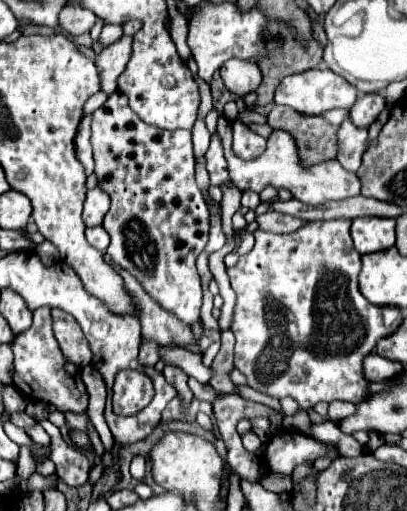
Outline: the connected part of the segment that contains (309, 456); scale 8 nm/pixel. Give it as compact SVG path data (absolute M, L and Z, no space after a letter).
M284 431L282 437L272 437L266 451L270 471L284 475L290 475L294 471L294 465L316 461L324 455L338 457L338 451L332 443L322 443L296 431Z

